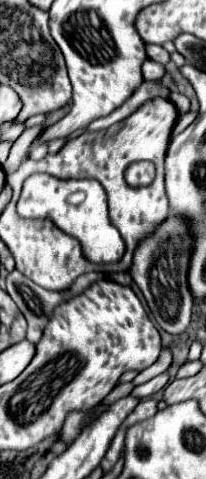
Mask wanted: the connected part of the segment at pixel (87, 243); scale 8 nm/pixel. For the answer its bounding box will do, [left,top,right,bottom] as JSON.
[18,175,125,263]

